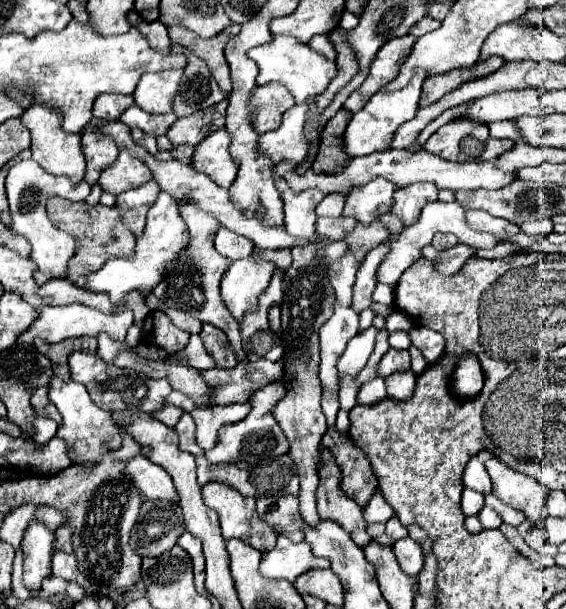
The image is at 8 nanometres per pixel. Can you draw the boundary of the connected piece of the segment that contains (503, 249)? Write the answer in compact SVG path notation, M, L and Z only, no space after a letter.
M499 242L499 244L495 244L491 250L479 250L477 256L479 256L479 258L489 258L489 260L493 260L493 258L513 256L513 254L519 252L519 250L521 250L521 248L519 248L517 244L513 244L513 242Z

